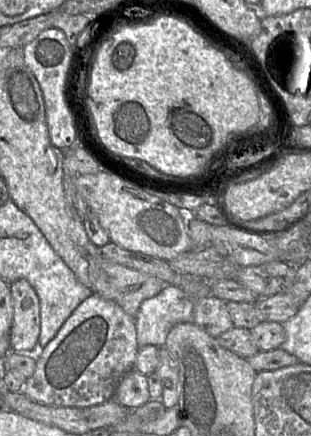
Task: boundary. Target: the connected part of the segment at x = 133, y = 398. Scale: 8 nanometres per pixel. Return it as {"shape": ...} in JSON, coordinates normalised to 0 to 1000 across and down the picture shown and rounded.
{"shape":[[[434,846],[402,858],[376,883],[363,915],[421,940],[479,922],[473,862]]]}

